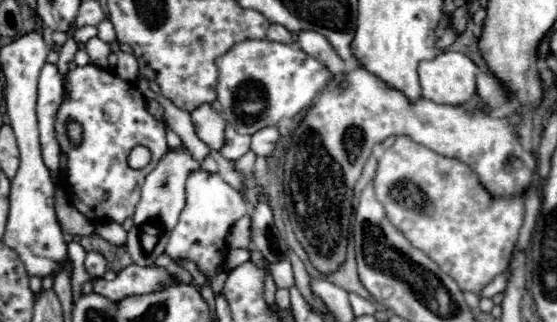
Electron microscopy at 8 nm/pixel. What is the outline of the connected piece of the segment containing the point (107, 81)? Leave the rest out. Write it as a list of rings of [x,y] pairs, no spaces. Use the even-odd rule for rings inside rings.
[[[94,64],[82,68],[76,66],[66,74],[64,98],[56,114],[54,128],[60,152],[68,160],[68,196],[72,206],[76,206],[88,220],[108,218],[122,224],[128,216],[134,214],[144,176],[168,150],[164,124],[154,120],[146,110],[142,92],[132,90],[132,84],[118,78],[116,72],[104,70]],[[66,118],[72,118],[84,126],[84,142],[76,148],[66,138]],[[136,146],[146,146],[152,152],[150,164],[142,170],[132,170],[128,166],[128,156]]]

